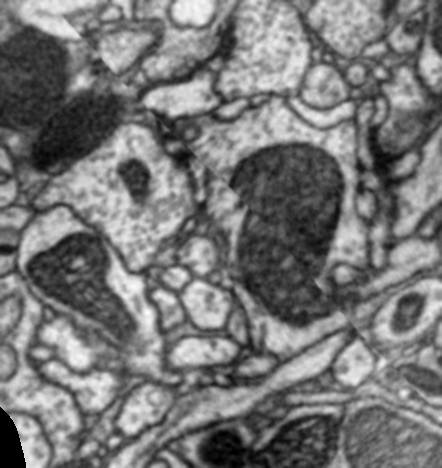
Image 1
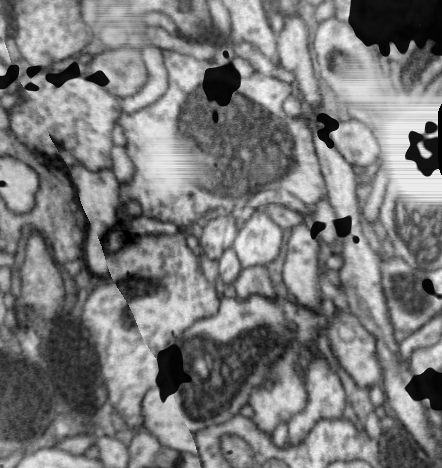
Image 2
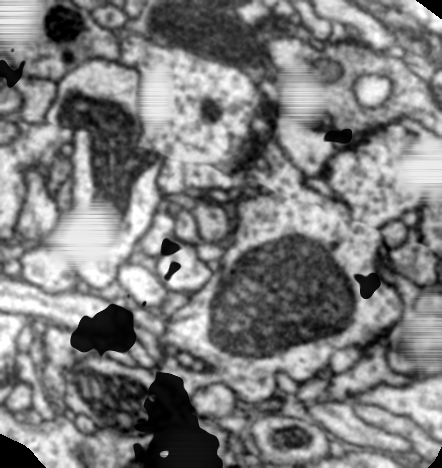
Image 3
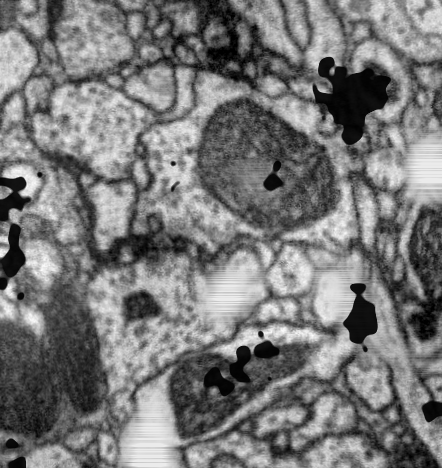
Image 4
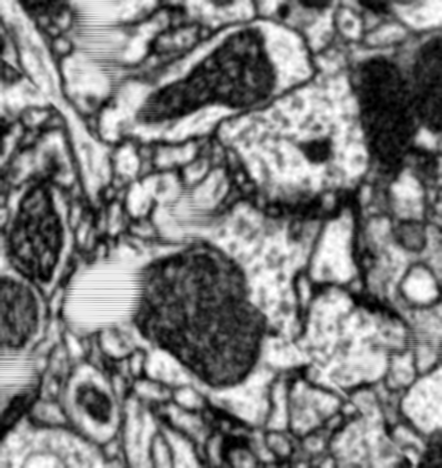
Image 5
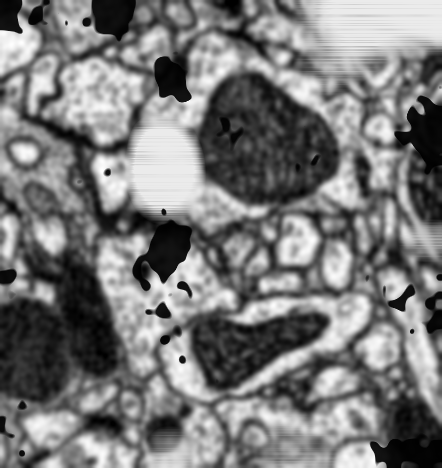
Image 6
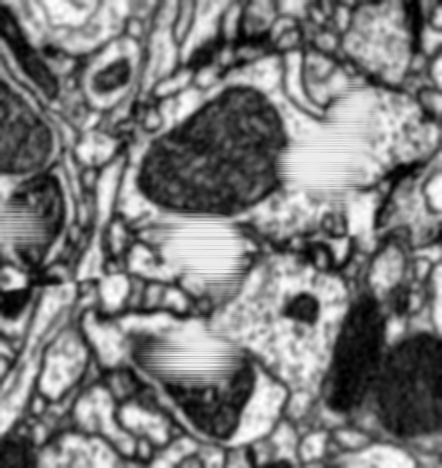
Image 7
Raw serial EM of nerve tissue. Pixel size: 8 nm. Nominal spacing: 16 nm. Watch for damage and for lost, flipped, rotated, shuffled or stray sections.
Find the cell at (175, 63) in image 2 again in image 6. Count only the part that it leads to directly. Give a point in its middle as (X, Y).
(276, 142)

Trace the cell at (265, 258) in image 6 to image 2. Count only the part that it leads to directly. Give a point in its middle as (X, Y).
(229, 271)

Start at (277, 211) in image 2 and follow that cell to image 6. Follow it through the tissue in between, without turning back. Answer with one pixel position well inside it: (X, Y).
(331, 227)

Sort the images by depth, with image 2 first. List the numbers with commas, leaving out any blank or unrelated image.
2, 1, 7, 4, 5, 3, 6

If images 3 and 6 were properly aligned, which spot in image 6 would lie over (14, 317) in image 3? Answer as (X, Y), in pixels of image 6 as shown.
(440, 347)

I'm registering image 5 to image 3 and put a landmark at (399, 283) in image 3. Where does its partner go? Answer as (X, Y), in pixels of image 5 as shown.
(278, 408)

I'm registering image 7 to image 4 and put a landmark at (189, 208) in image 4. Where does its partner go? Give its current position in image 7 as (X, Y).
(298, 204)

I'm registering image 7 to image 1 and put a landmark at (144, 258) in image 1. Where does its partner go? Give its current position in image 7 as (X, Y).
(222, 315)

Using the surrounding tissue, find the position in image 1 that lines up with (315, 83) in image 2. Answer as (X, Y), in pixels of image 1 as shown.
(380, 291)

